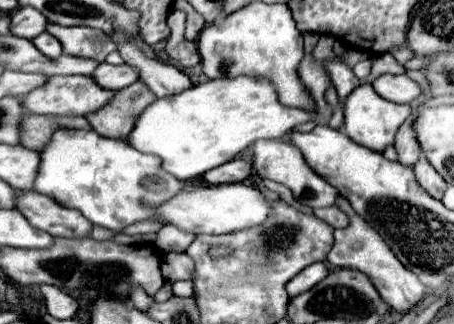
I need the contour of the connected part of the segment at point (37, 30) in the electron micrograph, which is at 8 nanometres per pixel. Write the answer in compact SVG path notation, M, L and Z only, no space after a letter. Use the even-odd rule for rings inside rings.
M18 7L16 11L10 13L10 31L16 37L32 39L32 37L44 33L46 23L48 23L46 17L32 7Z

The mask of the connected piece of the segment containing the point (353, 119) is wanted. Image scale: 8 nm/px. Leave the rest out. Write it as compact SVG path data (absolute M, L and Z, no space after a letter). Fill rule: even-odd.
M360 83L346 99L344 99L344 133L358 145L368 147L372 151L384 151L394 143L394 135L398 127L412 115L410 105L398 105L382 99L370 83Z

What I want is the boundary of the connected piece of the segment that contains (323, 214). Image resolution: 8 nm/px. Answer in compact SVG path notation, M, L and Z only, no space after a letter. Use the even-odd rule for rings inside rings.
M328 207L328 209L316 209L314 215L322 221L326 221L330 227L346 227L350 223L348 215L340 211L338 207Z

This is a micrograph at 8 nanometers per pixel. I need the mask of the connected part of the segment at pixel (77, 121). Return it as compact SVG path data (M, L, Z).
M24 113L22 121L20 121L20 145L28 147L28 149L34 149L34 151L40 151L48 143L50 133L54 133L58 127L90 129L90 125L84 117Z

